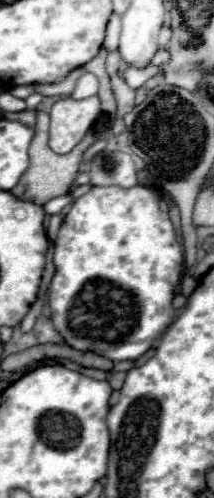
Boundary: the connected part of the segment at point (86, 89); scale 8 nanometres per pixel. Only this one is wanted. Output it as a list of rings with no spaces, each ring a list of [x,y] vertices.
[[[85,73],[81,79],[83,79],[83,81],[77,85],[77,91],[73,93],[75,99],[89,97],[89,95],[93,95],[93,93],[97,91],[97,81],[95,81],[95,75],[93,75],[93,73]]]

